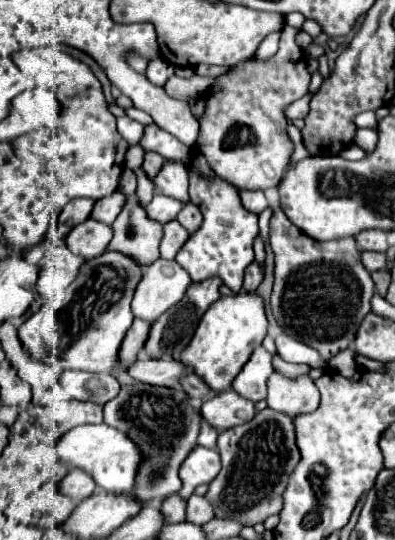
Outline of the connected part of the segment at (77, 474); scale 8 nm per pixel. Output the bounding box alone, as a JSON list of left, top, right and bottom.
[60,469,96,503]

